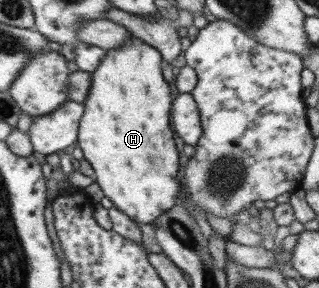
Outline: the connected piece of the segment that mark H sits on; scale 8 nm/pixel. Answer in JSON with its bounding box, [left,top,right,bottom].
[78,37,181,223]

